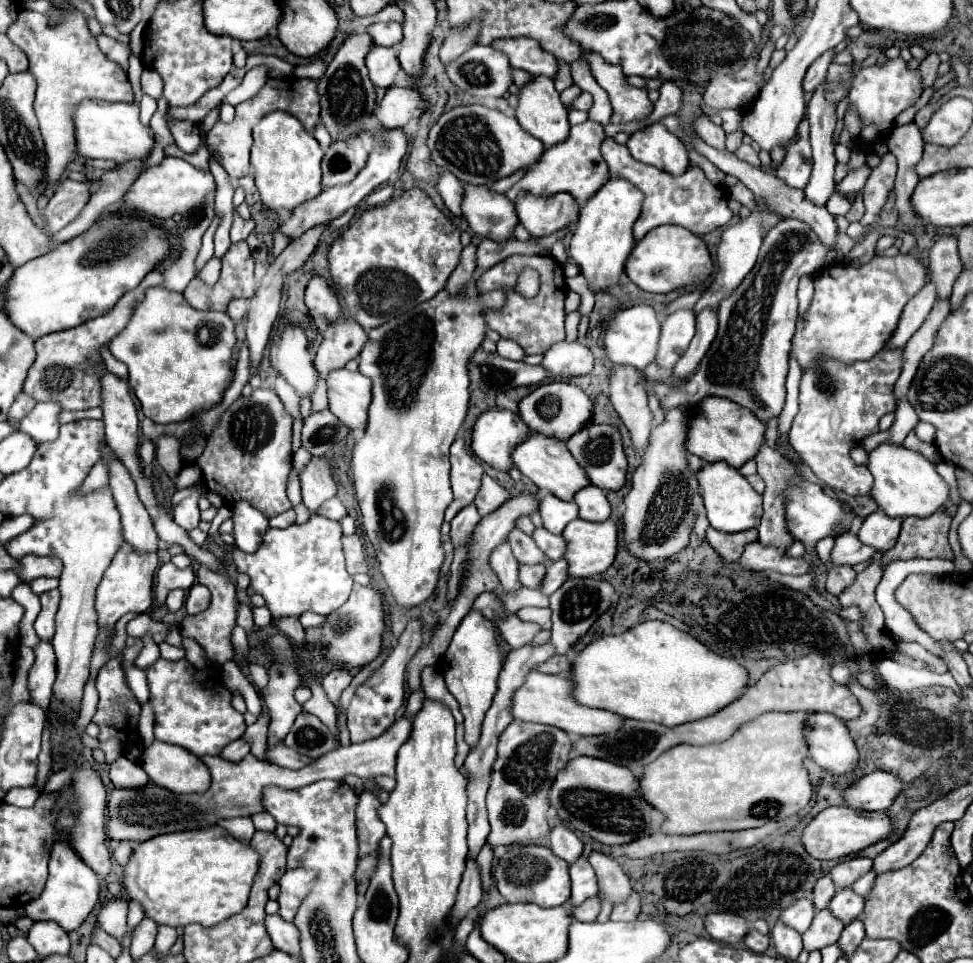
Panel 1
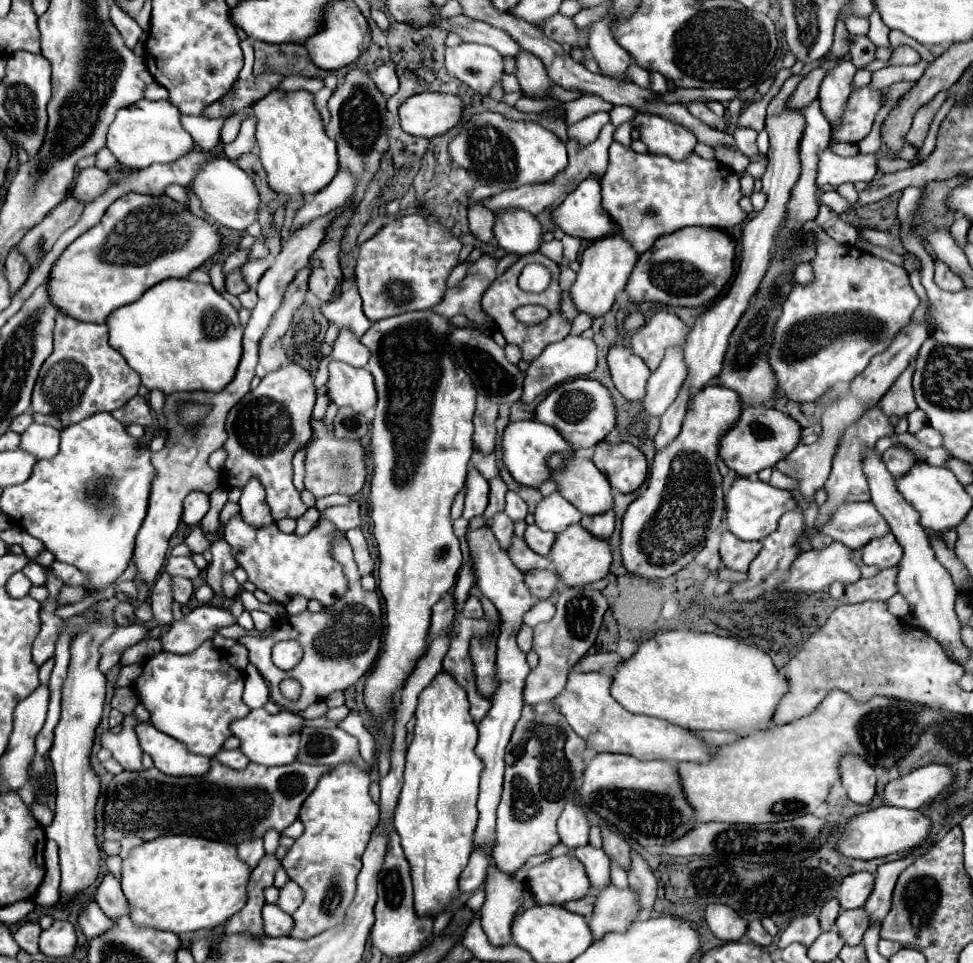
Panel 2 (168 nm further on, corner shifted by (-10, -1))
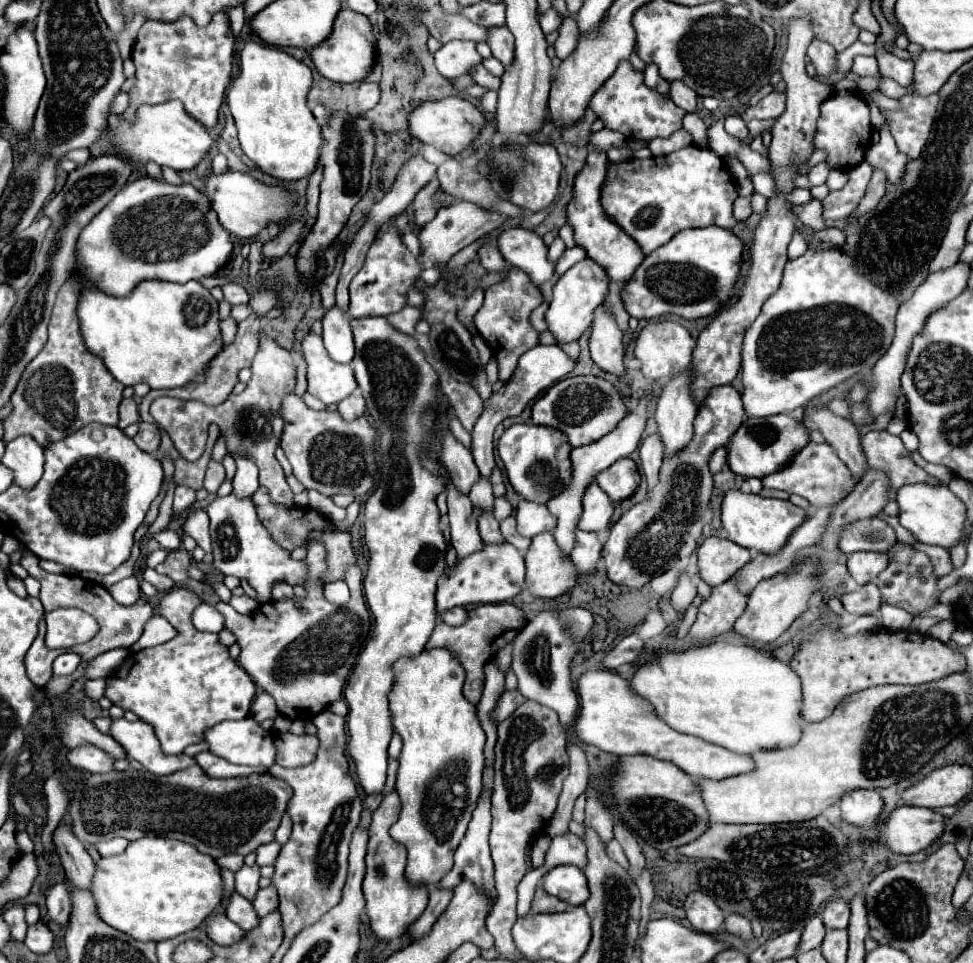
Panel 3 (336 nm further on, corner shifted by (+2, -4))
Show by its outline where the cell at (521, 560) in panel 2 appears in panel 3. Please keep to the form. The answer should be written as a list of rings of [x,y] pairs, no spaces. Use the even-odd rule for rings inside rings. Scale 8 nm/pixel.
[[[482,514],[478,518],[478,530],[480,530],[480,536],[486,544],[504,544],[506,542],[500,532],[500,524],[492,514],[488,514],[488,516]]]

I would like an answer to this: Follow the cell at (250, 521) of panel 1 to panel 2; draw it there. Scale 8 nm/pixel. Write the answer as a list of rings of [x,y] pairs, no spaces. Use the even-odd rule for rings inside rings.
[[[252,477],[252,481],[248,481],[248,485],[244,485],[238,505],[240,505],[242,517],[248,525],[260,527],[260,525],[274,523],[268,503],[264,501],[264,487],[254,477]]]

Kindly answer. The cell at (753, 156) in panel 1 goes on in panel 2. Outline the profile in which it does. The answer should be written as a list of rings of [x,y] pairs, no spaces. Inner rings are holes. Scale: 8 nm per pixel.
[[[736,127],[734,133],[734,145],[744,153],[744,155],[754,155],[758,153],[758,147],[756,147],[756,137],[758,133],[754,129],[748,129],[748,127]]]

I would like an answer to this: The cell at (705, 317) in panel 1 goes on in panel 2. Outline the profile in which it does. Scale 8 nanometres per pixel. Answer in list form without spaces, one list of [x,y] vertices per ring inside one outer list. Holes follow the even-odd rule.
[[[682,387],[672,407],[668,407],[668,411],[660,417],[660,431],[654,437],[654,445],[658,451],[664,449],[664,445],[670,445],[670,441],[678,437],[686,415],[686,401],[688,401],[688,391]]]

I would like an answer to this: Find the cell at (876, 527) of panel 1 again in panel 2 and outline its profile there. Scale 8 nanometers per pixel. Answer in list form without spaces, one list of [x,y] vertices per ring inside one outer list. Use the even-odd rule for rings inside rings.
[[[892,533],[870,541],[862,549],[862,561],[866,565],[874,565],[878,569],[894,567],[896,563],[900,563],[900,557],[902,557],[902,549],[900,549],[898,541],[892,537]]]

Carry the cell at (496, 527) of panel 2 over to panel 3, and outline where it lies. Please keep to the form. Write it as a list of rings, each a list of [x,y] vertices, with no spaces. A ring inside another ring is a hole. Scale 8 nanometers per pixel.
[[[480,478],[474,488],[470,490],[468,498],[472,500],[472,506],[474,508],[480,508],[482,512],[494,512],[494,496],[492,496],[492,486],[490,486],[490,480],[484,480]]]

